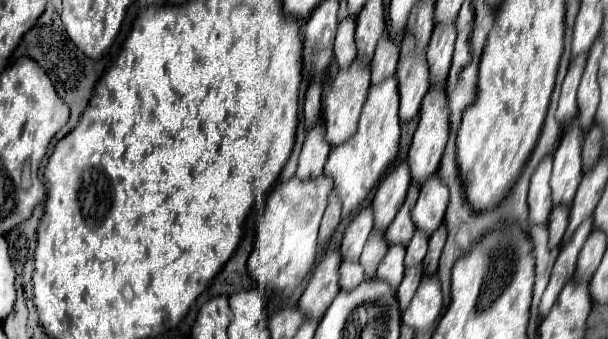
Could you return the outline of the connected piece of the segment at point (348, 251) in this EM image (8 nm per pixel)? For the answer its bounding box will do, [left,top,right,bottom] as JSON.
[341,207,373,261]

